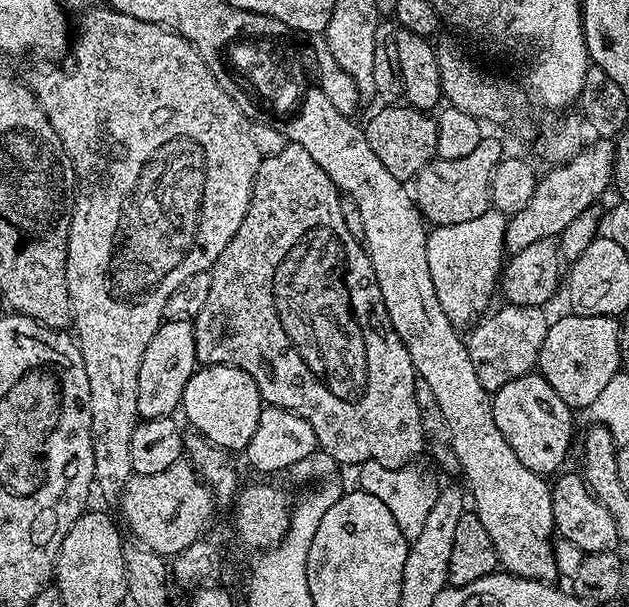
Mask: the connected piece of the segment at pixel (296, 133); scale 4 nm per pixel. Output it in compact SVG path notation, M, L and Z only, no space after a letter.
M309 94L301 118L289 126L285 140L308 152L311 160L327 172L338 191L355 200L359 207L365 253L369 255L371 268L375 268L375 280L379 280L387 316L407 348L418 378L427 380L431 392L435 392L435 400L439 400L443 416L447 416L447 428L451 428L451 444L461 465L461 474L469 481L467 494L472 509L479 520L483 520L487 536L491 536L500 569L520 578L556 583L559 575L553 551L555 531L550 483L520 462L495 425L493 399L490 391L479 384L479 376L475 376L475 364L471 364L466 339L457 335L460 334L458 327L439 304L427 258L427 226L410 187L383 168L371 144L367 144L364 129L353 121L350 115L339 112L325 94Z

